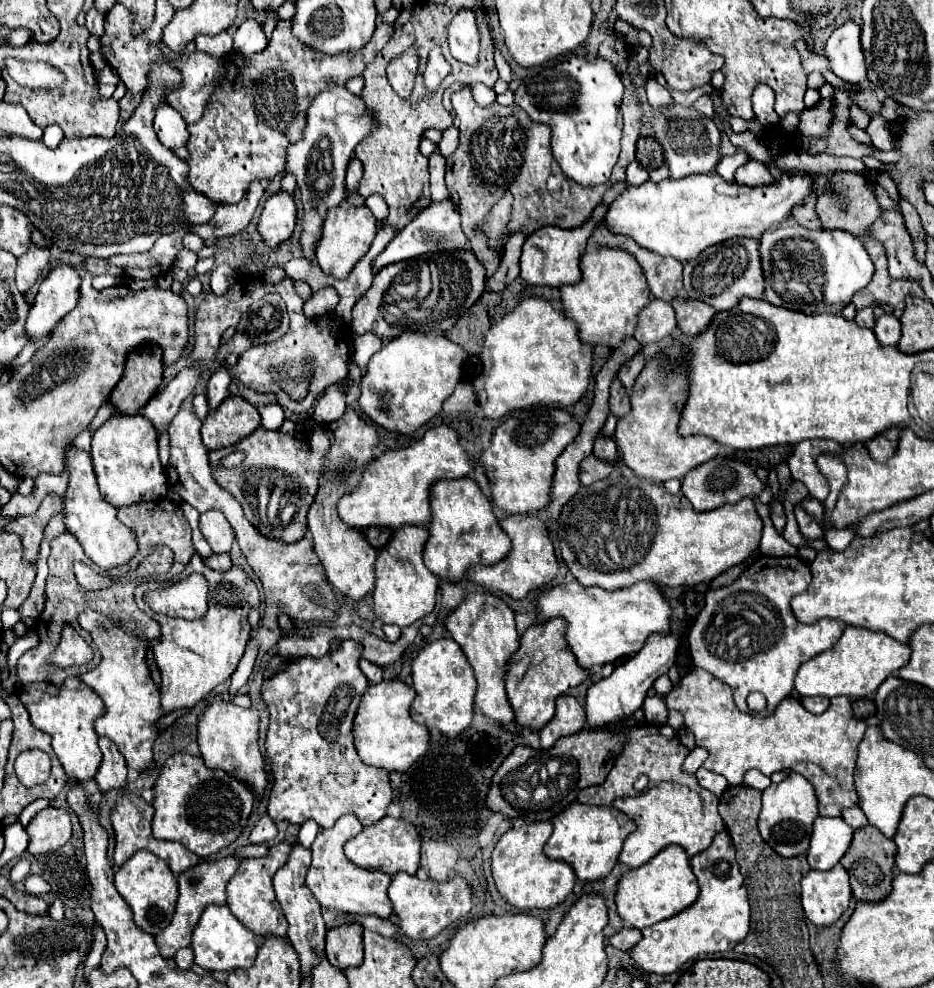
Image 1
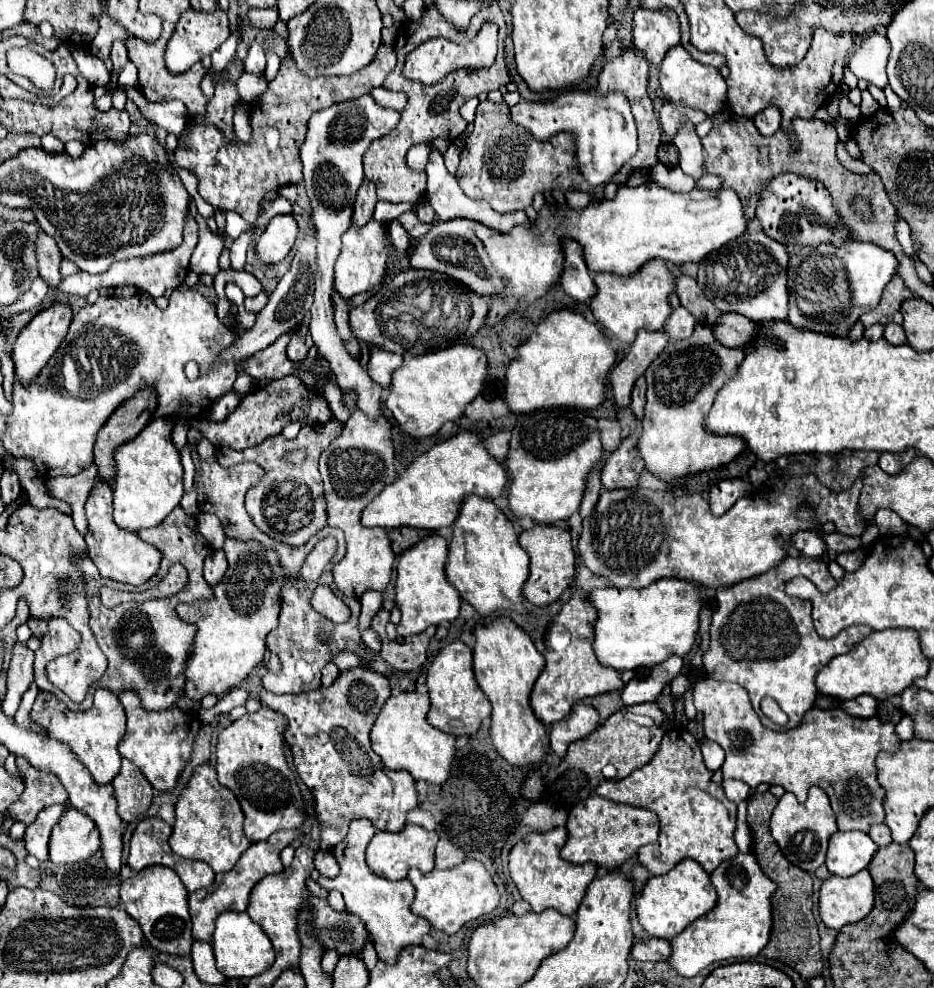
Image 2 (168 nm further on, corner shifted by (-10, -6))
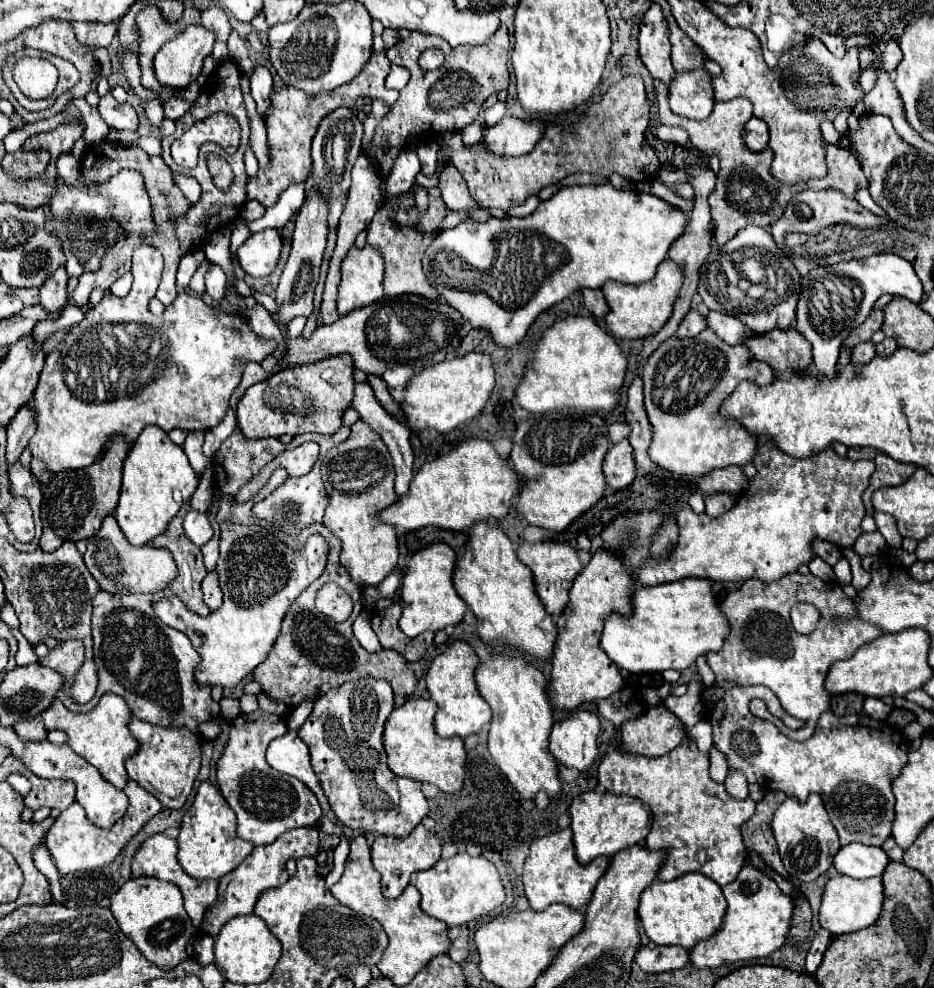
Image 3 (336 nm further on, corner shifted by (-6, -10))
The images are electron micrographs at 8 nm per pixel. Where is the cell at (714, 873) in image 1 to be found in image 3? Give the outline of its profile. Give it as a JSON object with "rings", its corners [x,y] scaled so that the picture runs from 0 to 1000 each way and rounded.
{"rings":[[[798,872],[787,893],[774,897],[778,909],[778,923],[772,939],[755,951],[748,951],[738,962],[738,974],[744,980],[768,980],[772,976],[817,970],[840,955],[845,943],[845,931],[849,925],[849,911],[836,903],[836,899],[810,879]]]}

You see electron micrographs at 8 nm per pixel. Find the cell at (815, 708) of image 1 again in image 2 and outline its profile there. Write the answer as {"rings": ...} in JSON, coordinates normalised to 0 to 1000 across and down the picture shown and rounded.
{"rings":[[[918,704],[913,709],[907,709],[900,713],[900,717],[909,723],[915,723],[920,727],[933,727],[939,723],[939,709],[935,704]]]}

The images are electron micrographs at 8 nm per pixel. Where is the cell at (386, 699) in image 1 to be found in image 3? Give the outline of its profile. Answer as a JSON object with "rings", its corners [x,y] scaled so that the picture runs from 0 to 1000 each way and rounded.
{"rings":[[[438,706],[431,715],[425,715],[414,727],[410,739],[410,755],[414,763],[414,775],[421,783],[442,787],[449,791],[466,794],[472,802],[491,802],[498,783],[498,757],[494,747],[472,747],[464,737],[468,713],[459,706]]]}

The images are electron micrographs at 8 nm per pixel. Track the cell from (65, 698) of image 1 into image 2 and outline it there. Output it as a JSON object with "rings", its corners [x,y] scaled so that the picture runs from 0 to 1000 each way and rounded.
{"rings":[[[104,696],[100,717],[93,721],[76,721],[57,702],[42,700],[33,727],[42,735],[46,735],[55,747],[72,751],[76,755],[76,759],[82,763],[82,767],[95,777],[102,791],[117,794],[127,783],[130,765],[125,761],[125,755],[134,745],[134,719],[132,719],[127,706],[119,698]]]}

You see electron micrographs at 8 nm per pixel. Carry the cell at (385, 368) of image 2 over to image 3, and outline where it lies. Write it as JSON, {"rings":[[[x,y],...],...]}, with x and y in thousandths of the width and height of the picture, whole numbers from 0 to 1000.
{"rings":[[[414,370],[414,374],[410,377],[410,385],[416,393],[434,393],[440,381],[442,374],[438,370]]]}

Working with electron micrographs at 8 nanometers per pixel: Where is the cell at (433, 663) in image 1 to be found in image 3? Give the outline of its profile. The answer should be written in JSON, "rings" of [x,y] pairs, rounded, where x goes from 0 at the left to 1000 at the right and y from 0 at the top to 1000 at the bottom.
{"rings":[[[487,648],[474,662],[470,662],[464,668],[461,676],[457,678],[457,684],[455,684],[457,698],[461,702],[461,709],[468,713],[466,741],[474,747],[481,747],[481,745],[500,747],[504,743],[511,743],[521,731],[526,731],[526,717],[513,704],[509,686],[506,686],[511,672],[513,672],[513,666],[506,660],[506,656],[498,650]]]}

